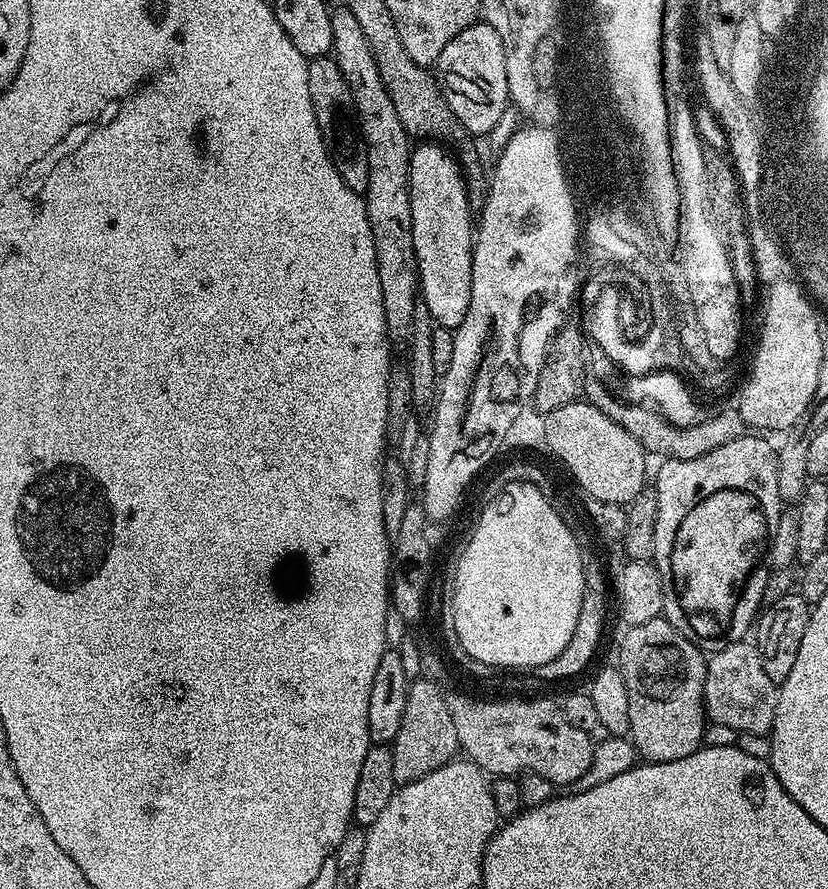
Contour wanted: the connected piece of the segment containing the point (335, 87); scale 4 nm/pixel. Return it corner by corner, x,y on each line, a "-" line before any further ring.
331,55
314,56
309,59
308,85
310,86
310,102
314,106
314,118
324,136
328,154
338,174
342,174
342,182
346,182
350,190
361,194
367,192
370,182
368,154
358,135
357,125
349,117
349,121
344,117
344,107
347,109
352,102
352,91
342,70
338,70
335,59

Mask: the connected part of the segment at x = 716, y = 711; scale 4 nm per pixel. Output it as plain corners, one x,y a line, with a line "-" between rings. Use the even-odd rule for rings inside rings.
752,642
731,644
711,653
706,663
704,710
707,719
724,728
733,728
736,734
749,732
768,736
774,726
778,686
766,675
759,647

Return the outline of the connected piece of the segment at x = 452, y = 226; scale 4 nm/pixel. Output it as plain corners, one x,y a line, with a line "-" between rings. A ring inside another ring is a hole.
420,142
411,149
408,158
408,193
410,194
410,218
414,230
414,254
418,262
420,286
419,299
424,300
435,323
442,328
459,328
470,306
472,289
472,245
474,243
474,208
470,203
465,173
440,142

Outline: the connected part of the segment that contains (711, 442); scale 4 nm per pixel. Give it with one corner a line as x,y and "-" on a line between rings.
607,383
602,386
602,394
618,404
616,414
606,413
606,418
614,418
626,430
626,434
632,434
636,441
644,447
645,453
652,452
664,460
689,460
698,458
702,454
710,454
710,450
718,450
718,446
726,446
726,442
734,442
740,436
745,435
746,425
740,417
739,407
735,412
724,412
724,416
716,416
716,420
708,420
708,424
700,424
700,428
688,428
688,432
676,432
676,428
668,428
660,416
652,416
647,412
644,402
629,404
623,395
617,394

